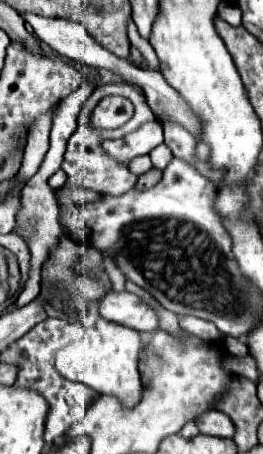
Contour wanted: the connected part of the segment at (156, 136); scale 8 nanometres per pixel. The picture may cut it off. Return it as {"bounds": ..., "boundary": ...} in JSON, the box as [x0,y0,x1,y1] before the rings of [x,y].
{"bounds":[103,120,163,164],"boundary":[[[159,120],[143,124],[133,134],[127,134],[121,140],[103,140],[103,150],[111,154],[115,160],[129,164],[131,158],[143,156],[145,152],[153,150],[157,144],[163,142],[163,128]]]}

